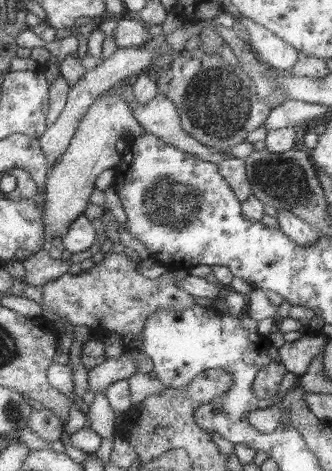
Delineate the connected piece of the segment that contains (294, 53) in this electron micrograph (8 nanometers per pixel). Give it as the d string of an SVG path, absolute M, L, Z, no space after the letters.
M244 17L242 20L234 19L238 24L244 25L249 34L249 44L256 52L257 57L270 70L290 71L301 53L291 44L284 42L279 36L267 28L256 24L253 20Z

